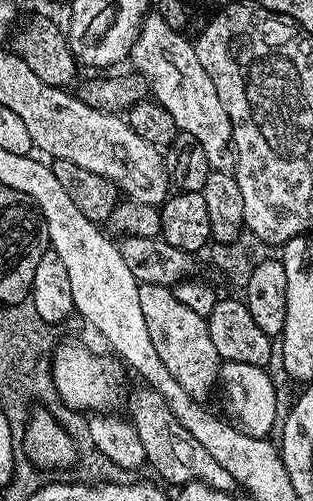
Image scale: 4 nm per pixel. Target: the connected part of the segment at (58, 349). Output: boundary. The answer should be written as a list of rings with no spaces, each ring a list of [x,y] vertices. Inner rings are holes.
[[[67,341],[56,344],[51,359],[51,378],[55,384],[55,396],[67,404],[71,411],[111,411],[116,408],[123,389],[124,366],[114,356],[102,357],[83,345]]]

